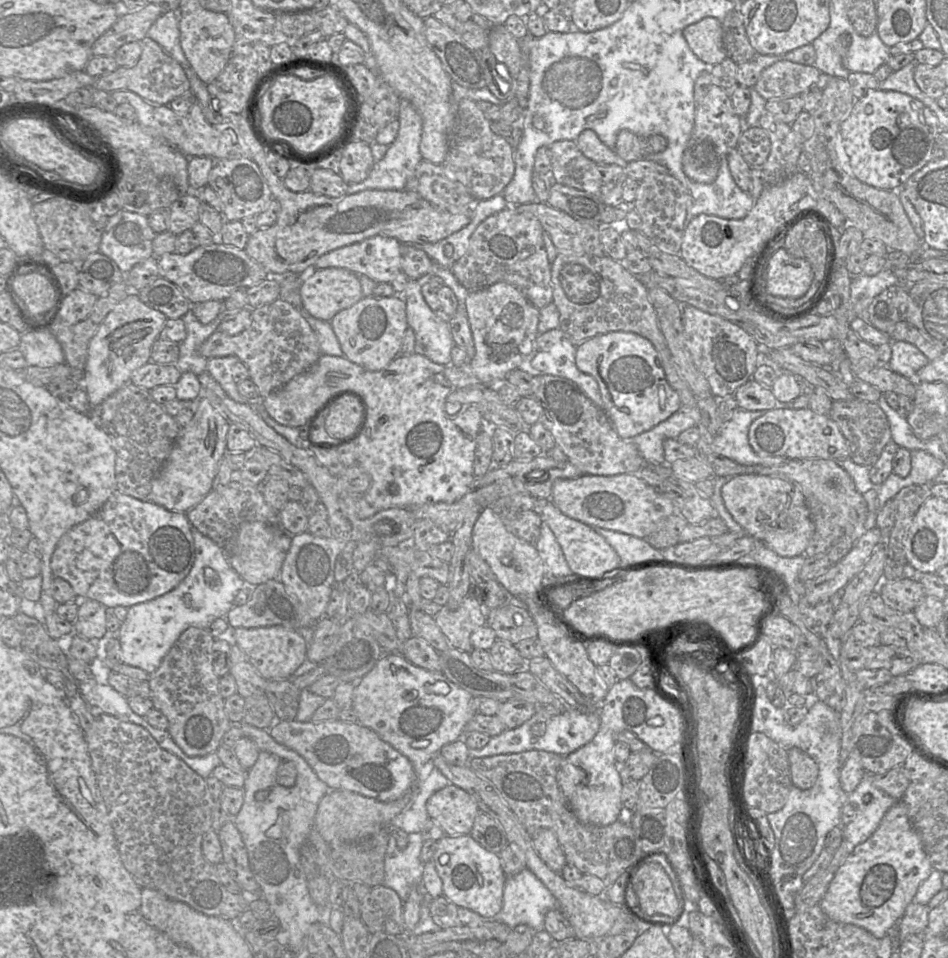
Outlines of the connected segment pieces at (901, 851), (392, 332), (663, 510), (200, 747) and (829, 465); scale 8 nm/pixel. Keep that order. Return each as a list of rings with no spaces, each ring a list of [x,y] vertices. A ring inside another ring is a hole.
[[[898,801],[886,812],[876,831],[865,842],[857,845],[837,869],[821,901],[821,908],[836,922],[861,927],[876,938],[882,938],[896,926],[906,907],[913,901],[918,887],[932,871],[921,839],[908,818],[907,807]]]
[[[402,295],[363,297],[351,307],[338,312],[329,322],[343,355],[369,371],[383,370],[401,353],[404,332],[409,327]]]
[[[638,474],[581,475],[573,479],[556,480],[551,501],[563,514],[586,525],[640,539],[647,538],[668,516],[676,513],[674,502],[667,495],[656,492]]]
[[[186,629],[148,680],[153,708],[167,717],[167,731],[189,756],[216,752],[223,735],[232,726],[224,710],[225,699],[219,692],[220,677],[213,670],[214,641],[215,638],[207,629]]]
[[[792,459],[780,465],[763,467],[760,474],[786,479],[797,485],[803,493],[815,526],[814,534],[804,552],[805,557],[826,553],[843,535],[849,535],[854,546],[866,532],[866,501],[857,491],[851,476],[835,461]]]

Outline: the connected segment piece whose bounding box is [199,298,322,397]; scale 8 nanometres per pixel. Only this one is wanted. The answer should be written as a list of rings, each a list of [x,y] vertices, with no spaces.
[[[278,298],[275,301],[251,310],[250,326],[237,335],[227,335],[219,330],[211,334],[200,346],[199,353],[206,359],[214,357],[236,356],[248,369],[249,377],[260,396],[266,397],[295,376],[310,368],[322,355],[318,338],[298,308]]]

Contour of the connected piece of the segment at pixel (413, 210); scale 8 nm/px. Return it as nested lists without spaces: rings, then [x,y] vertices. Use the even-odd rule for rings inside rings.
[[[262,160],[262,166],[255,162],[265,178],[272,198],[280,203],[281,211],[276,223],[270,228],[258,229],[249,236],[244,251],[255,261],[262,264],[271,274],[302,273],[322,255],[337,248],[354,244],[374,236],[387,236],[397,239],[401,244],[422,245],[439,242],[459,231],[470,222],[470,216],[454,214],[438,208],[418,194],[408,190],[364,190],[343,197],[327,197],[312,191],[292,192],[283,179],[276,176]]]

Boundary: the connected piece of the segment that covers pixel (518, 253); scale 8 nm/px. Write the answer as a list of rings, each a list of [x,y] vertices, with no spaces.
[[[508,205],[482,221],[470,237],[469,245],[450,271],[469,292],[497,282],[506,282],[517,289],[538,309],[553,300],[551,262],[543,240],[544,229],[530,212],[520,212],[517,205]]]

